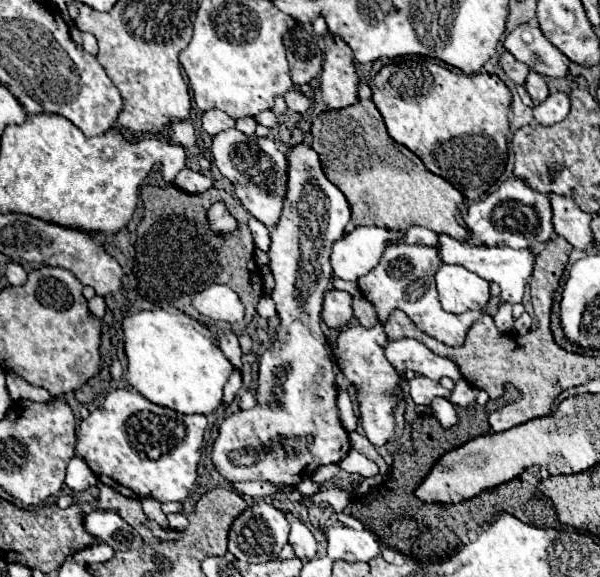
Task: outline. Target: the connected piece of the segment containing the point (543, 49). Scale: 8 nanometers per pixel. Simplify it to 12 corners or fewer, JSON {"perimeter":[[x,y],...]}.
{"perimeter":[[519,24],[503,46],[541,76],[565,78],[567,58],[537,26]]}

